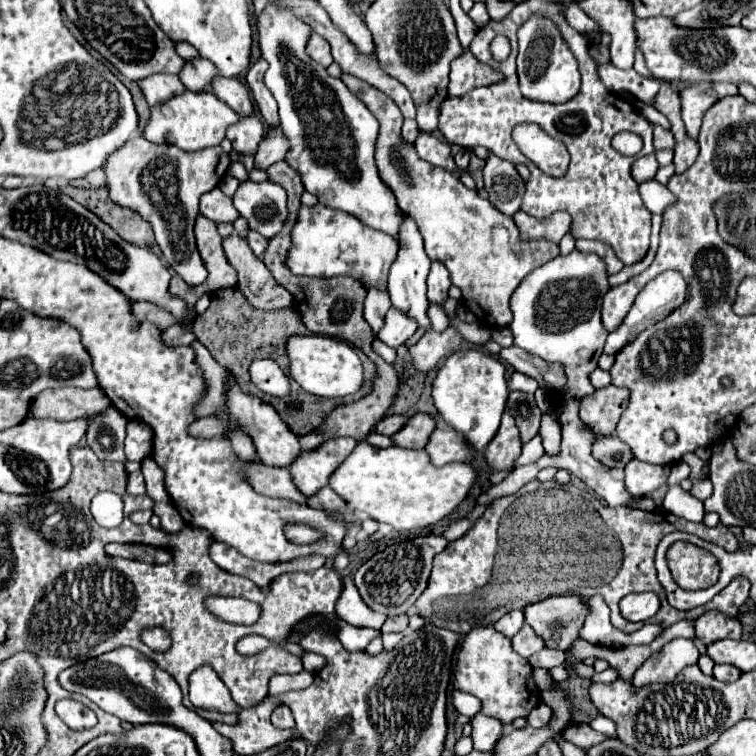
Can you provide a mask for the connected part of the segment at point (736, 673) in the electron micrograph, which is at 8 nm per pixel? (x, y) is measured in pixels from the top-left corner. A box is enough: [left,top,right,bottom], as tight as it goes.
[713,664,741,682]

